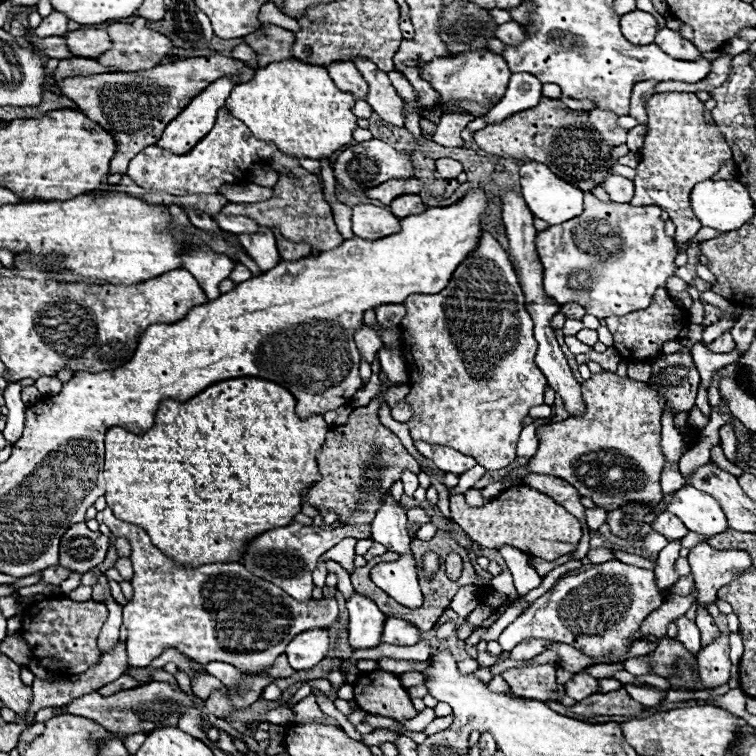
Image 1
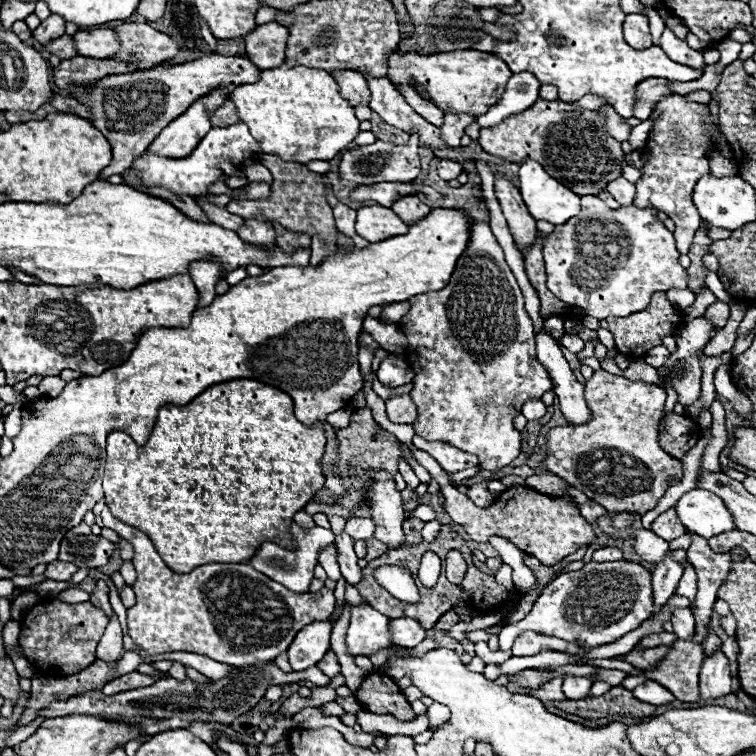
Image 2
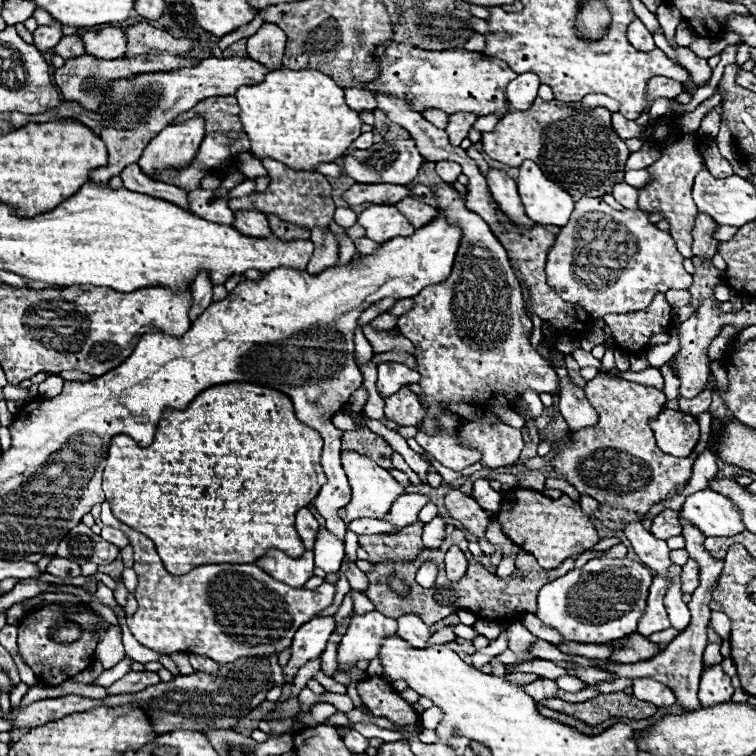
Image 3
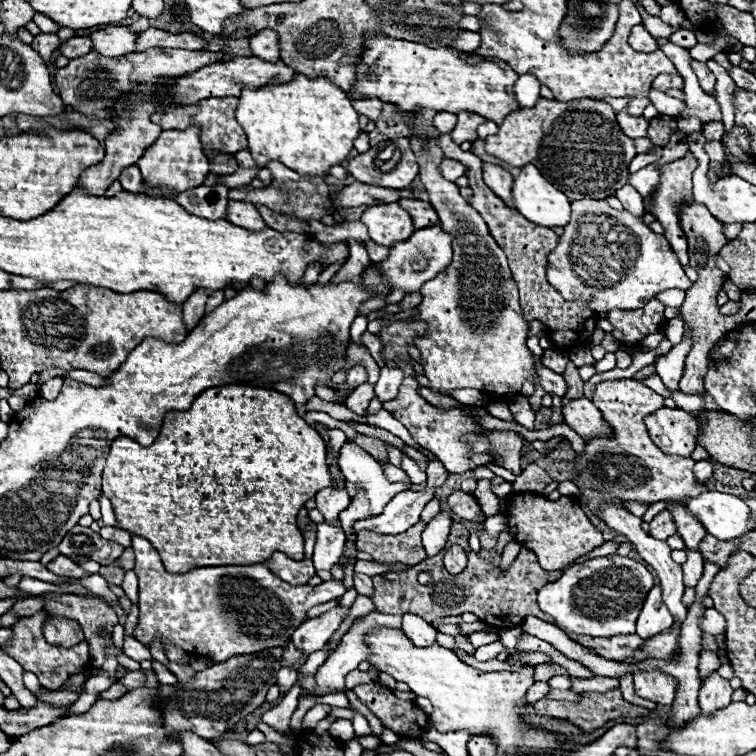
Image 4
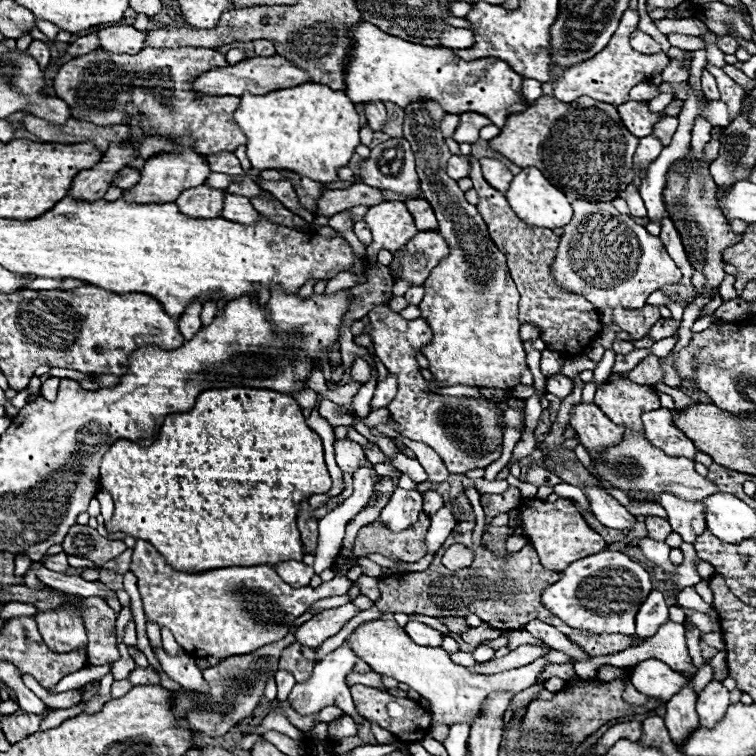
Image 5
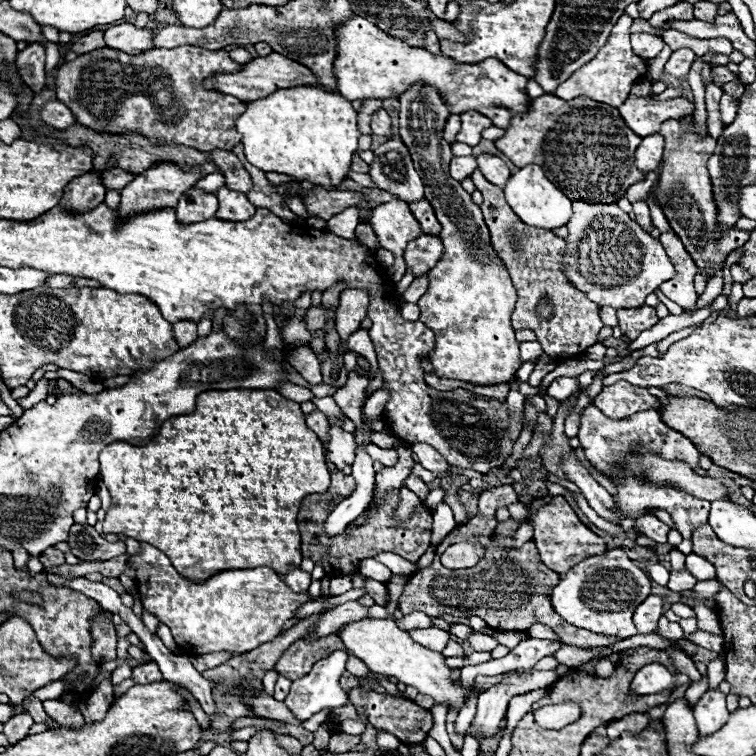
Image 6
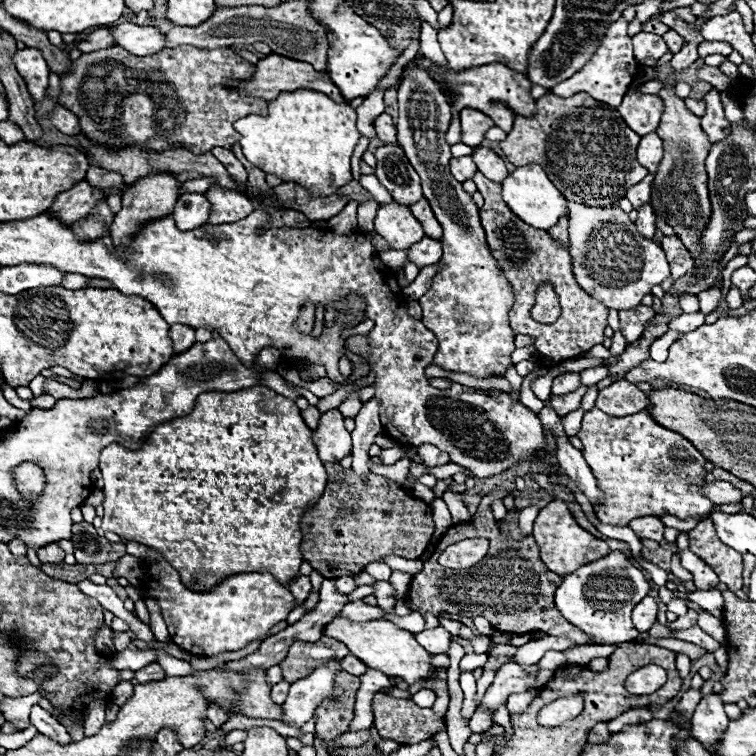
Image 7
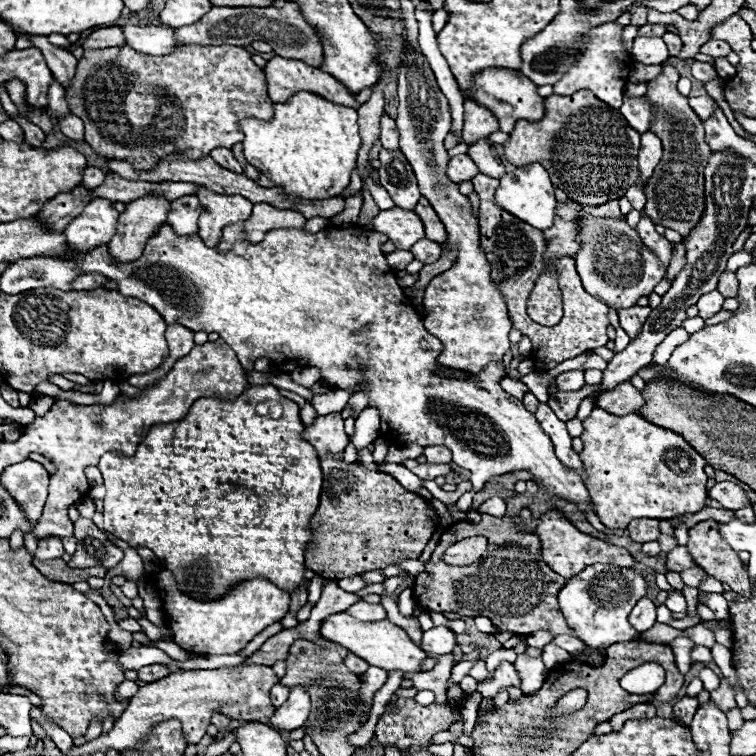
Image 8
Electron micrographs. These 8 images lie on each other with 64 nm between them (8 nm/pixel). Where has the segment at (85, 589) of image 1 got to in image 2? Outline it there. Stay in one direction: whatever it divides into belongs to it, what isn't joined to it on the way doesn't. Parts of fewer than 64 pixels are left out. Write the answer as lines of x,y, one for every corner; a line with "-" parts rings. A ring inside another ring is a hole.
70,588
70,590
64,590
56,596
50,596
50,598
56,598
56,600
62,600
66,604
80,604
80,602
88,602
90,600
90,594
84,592
84,590
78,590
78,588

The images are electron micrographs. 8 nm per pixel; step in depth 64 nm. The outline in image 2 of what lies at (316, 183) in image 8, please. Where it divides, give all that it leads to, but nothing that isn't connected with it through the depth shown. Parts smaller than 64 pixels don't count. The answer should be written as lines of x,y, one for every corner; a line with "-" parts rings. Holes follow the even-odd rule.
282,64
272,70
262,70
256,84
238,86
230,98
236,104
240,120
250,128
250,134
260,144
260,150
264,154
276,154
286,162
308,164
314,160
332,160
336,154
346,150
360,132
360,122
354,116
354,108
340,96
336,80
326,70
306,66
290,68
288,64

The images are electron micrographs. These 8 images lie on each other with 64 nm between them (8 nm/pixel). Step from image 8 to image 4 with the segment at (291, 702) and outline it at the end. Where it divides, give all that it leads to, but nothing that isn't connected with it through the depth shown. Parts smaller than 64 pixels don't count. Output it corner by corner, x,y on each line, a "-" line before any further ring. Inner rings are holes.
370,612
366,618
362,618
360,622
356,622
356,624
348,630
348,634
342,638
342,642
338,644
338,648
328,656
328,660
316,670
316,674
314,674
314,678
316,678
316,688
314,688
314,690
304,690
304,688
302,688
302,690
300,690
300,696
302,696
302,694
326,696
326,694
340,694
340,692
346,694
348,688
344,686
344,676
346,676
350,670
356,670
358,664
368,658
368,648
366,648
366,644
364,644
364,634
370,632
372,628
382,628
382,626
386,626
386,628
400,628
400,620
402,620
402,616
388,616
388,614
380,614
380,612
-
352,704
348,706
348,710
352,710
352,712
354,712
354,720
352,720
352,724
355,734
358,736
372,735
372,729
370,728
370,725
364,716
360,714
360,712
358,712
358,710
356,710

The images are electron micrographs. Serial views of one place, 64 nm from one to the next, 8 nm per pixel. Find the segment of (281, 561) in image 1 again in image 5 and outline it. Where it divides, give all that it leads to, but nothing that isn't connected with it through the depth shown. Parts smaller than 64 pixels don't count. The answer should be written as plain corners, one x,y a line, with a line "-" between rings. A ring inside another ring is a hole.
398,488
392,494
386,508
382,510
380,520
388,530
400,532
410,528
418,520
420,512
422,512
422,494
416,490
-
288,560
288,562
280,562
278,566
274,566
276,572
280,574
280,578
286,582
286,584
292,584
292,588
302,588
302,586
308,586
310,584
310,578
314,576
314,570
302,562
294,562
294,560

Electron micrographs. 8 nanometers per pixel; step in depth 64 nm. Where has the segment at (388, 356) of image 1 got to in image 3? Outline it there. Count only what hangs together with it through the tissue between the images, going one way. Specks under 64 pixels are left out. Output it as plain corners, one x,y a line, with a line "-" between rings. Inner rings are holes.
396,362
378,364
378,384
376,384
376,388
378,388
378,394
382,398
396,394
406,384
418,384
418,382
420,382
420,374
416,370
406,368
404,364
396,364

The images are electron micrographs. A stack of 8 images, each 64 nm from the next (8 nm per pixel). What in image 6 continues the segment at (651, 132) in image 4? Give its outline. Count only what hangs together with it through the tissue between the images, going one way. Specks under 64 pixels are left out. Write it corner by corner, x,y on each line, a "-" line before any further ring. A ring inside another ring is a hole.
670,118
662,122
660,134
664,136
664,158
662,158
662,172
658,178
658,186
654,190
656,202
662,208
666,220
674,228
676,236
682,240
686,246
688,254
702,254
696,256
698,268
704,268
710,277
715,276
720,268
710,262
712,258
724,258
726,254
726,244
746,244
750,232
748,230
730,230
726,232
718,242
714,240
714,230
716,230
716,204
712,198
712,184
710,176
706,170
706,160
710,158
716,140
710,136
702,138
696,132
694,120
688,130
682,128
682,118

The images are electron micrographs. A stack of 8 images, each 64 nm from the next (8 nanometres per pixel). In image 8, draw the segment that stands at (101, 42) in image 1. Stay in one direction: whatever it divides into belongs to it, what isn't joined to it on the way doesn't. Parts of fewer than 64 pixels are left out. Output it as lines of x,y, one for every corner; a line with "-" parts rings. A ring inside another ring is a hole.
122,26
122,30
126,36
126,44
142,54
164,56
180,46
174,36
176,28
170,26

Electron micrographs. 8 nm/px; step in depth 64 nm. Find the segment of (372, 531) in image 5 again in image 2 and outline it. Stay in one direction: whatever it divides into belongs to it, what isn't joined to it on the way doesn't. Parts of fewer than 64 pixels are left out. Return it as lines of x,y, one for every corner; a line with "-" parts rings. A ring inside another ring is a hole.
408,518
404,522
404,544
402,546
412,546
412,544
420,544
422,542
422,536
420,536
420,530
422,530
424,522
418,520
418,518
-
366,538
364,542
366,542
366,548
368,548
368,556
366,556
366,560
368,560
368,562
370,562
370,560
374,560
374,558
378,558
378,556
382,556
384,552
388,552
388,550
390,550
390,548
388,548
388,544
384,544
384,542
376,540
376,538

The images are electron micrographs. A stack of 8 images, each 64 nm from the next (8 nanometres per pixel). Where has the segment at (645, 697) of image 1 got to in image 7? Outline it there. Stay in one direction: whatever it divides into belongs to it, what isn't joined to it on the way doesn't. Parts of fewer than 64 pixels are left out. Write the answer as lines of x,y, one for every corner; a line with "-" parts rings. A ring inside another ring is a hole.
656,664
646,665
624,681
626,690
634,695
652,694
666,684
666,670

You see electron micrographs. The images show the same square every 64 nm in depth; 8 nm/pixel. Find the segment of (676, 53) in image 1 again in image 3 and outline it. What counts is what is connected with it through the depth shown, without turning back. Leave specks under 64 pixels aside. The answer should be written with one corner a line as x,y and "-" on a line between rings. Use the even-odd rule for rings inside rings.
662,4
662,6
658,6
656,16
658,16
658,20
660,20
660,26
664,28
666,40
668,40
670,44
674,44
674,40
672,40
672,38
674,38
674,32
676,32
678,24
682,22
680,12
676,12
676,8
672,8
672,6
668,6
668,4
-
676,46
676,48
678,48
678,62
690,72
690,76
698,86
706,86
712,78
712,68
706,64
706,60
694,56
694,52
684,46

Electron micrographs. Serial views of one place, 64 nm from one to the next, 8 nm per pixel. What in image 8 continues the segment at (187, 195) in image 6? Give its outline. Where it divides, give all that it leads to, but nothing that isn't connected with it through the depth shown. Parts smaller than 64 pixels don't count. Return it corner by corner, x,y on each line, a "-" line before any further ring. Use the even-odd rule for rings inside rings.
182,196
170,204
166,222
172,226
172,230
178,236
188,236
192,232
198,232
200,212
202,212
202,206
196,196

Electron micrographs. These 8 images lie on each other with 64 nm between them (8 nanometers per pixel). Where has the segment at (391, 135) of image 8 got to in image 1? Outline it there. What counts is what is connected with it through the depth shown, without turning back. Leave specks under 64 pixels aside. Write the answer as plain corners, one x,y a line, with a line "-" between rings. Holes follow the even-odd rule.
334,62
332,66
328,66
328,72
342,92
352,92
354,100
366,100
368,84
352,62

